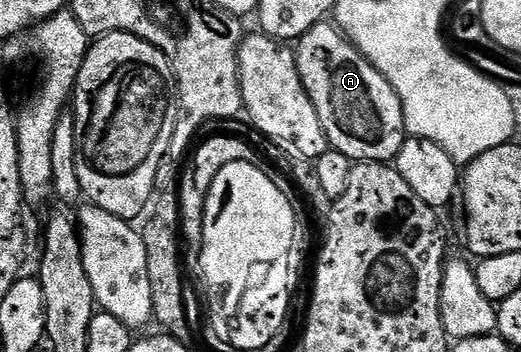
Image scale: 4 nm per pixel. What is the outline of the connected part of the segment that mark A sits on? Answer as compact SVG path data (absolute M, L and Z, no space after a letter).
M332 23L315 25L306 35L300 38L295 46L296 66L302 79L302 87L306 87L306 95L312 97L314 107L318 111L318 119L322 123L322 131L326 131L331 148L346 155L353 163L362 161L395 162L406 138L404 128L404 108L400 96L394 87L360 52L355 45Z

